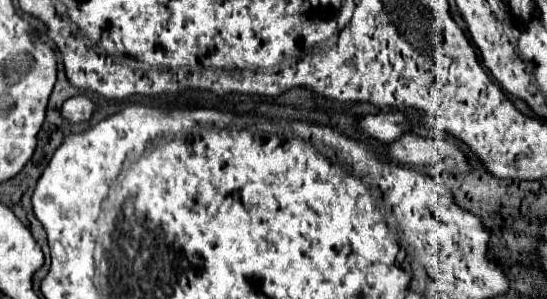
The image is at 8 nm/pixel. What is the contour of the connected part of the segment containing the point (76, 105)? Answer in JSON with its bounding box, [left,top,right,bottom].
[60,94,94,124]

